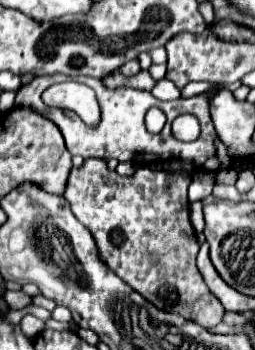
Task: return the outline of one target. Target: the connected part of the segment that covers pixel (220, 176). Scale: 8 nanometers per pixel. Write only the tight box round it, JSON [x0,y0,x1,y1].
[214,169,238,185]

